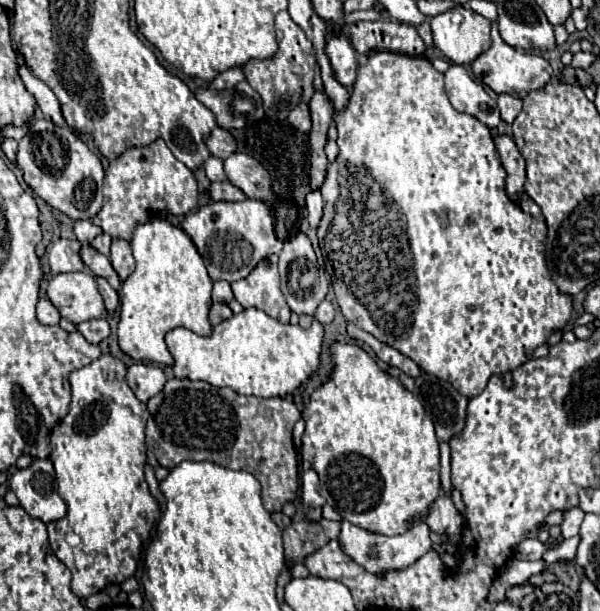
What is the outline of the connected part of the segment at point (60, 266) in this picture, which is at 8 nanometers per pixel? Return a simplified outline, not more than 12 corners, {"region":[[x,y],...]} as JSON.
{"region":[[60,238],[48,248],[54,274],[86,266],[78,256],[78,240]]}

